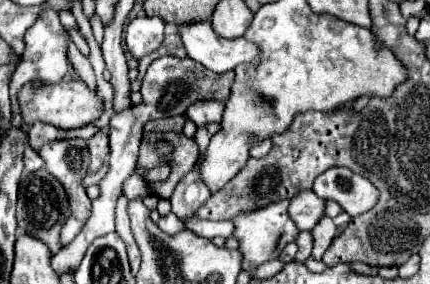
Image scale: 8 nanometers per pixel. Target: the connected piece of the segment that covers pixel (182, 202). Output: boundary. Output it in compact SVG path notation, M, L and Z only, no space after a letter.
M198 162L194 168L180 180L180 184L174 188L170 202L172 202L172 212L178 218L192 218L194 212L210 198L210 188L202 184L198 176Z

